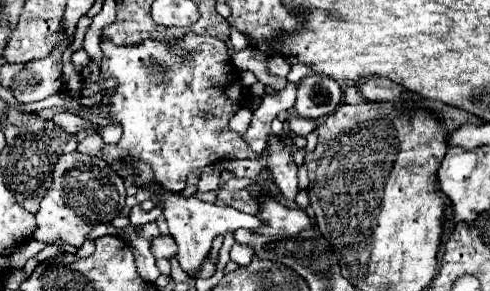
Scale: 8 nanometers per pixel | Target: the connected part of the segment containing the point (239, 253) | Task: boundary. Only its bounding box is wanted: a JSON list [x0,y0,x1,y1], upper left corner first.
[230,243,254,266]

